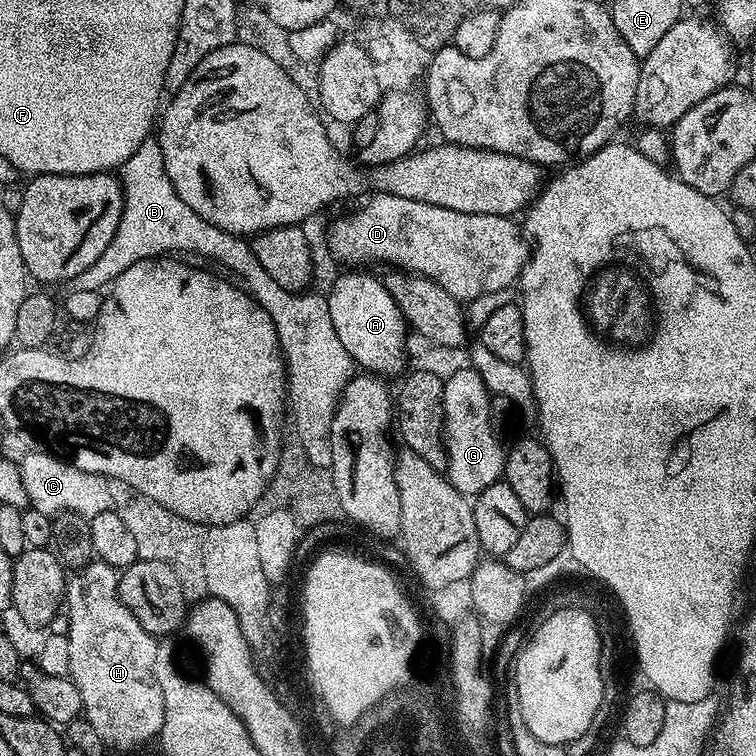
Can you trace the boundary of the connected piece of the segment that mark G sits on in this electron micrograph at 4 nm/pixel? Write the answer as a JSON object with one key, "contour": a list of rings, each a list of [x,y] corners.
{"contour":[[[467,366],[458,370],[444,381],[444,443],[448,450],[448,466],[446,475],[449,482],[469,498],[474,498],[486,490],[491,484],[497,483],[504,474],[505,449],[500,449],[501,437],[492,429],[492,419],[490,418],[490,406],[493,397],[488,391],[486,382],[471,368]]]}

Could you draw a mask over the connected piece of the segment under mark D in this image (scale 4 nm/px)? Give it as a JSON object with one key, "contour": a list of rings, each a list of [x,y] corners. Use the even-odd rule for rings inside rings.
{"contour":[[[382,192],[373,195],[373,197],[373,200],[365,202],[364,208],[350,213],[349,216],[338,217],[329,226],[326,247],[337,264],[341,266],[368,266],[364,264],[370,263],[371,260],[377,260],[380,264],[388,264],[384,266],[395,266],[397,269],[405,272],[414,272],[418,276],[430,278],[434,282],[438,282],[438,286],[442,286],[442,290],[446,290],[446,294],[450,294],[455,300],[461,302],[473,300],[482,294],[494,294],[503,288],[512,288],[519,281],[520,271],[526,266],[530,255],[530,244],[526,239],[525,233],[522,231],[521,225],[515,219],[506,216],[495,216],[494,214],[462,214],[458,210],[446,210],[442,206],[430,206],[426,202],[414,202],[410,198],[398,198],[389,192]]]}

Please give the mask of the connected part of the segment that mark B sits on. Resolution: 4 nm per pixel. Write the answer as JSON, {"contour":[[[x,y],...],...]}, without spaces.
{"contour":[[[159,139],[144,140],[142,146],[138,146],[138,150],[134,150],[134,154],[130,154],[130,158],[120,165],[118,175],[120,185],[124,187],[124,209],[118,230],[114,230],[114,238],[110,238],[110,246],[102,250],[98,262],[71,280],[71,290],[103,293],[118,278],[118,274],[134,266],[134,262],[154,260],[165,254],[193,252],[204,262],[215,255],[243,273],[245,284],[252,284],[256,296],[264,301],[265,309],[271,312],[279,325],[278,342],[283,352],[286,400],[290,408],[322,408],[326,404],[326,410],[330,410],[328,417],[333,419],[344,388],[354,375],[354,365],[334,330],[334,322],[330,322],[327,299],[313,290],[291,292],[278,286],[278,282],[262,270],[258,258],[254,258],[251,243],[245,237],[218,230],[218,226],[210,226],[206,218],[198,218],[198,214],[182,202],[166,174]]]}

